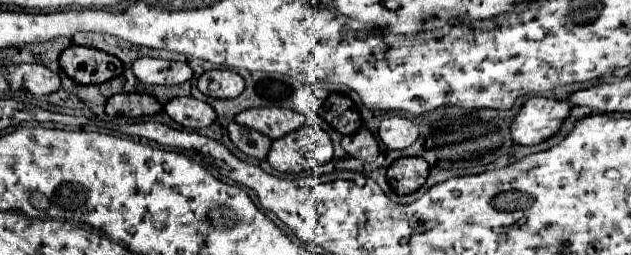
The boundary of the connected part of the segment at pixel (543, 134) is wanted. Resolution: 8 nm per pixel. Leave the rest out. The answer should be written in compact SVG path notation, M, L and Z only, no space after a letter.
M528 98L510 124L510 134L516 144L540 144L558 132L566 120L570 104L566 100Z

